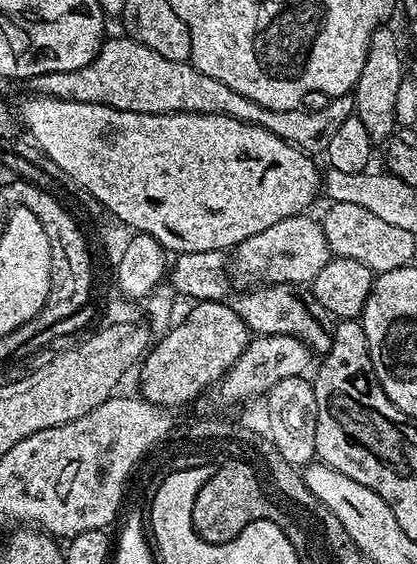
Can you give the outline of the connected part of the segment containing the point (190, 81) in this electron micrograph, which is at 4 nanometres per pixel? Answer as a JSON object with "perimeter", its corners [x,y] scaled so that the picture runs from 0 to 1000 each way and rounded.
{"perimeter":[[[307,62],[288,64],[264,64],[209,119],[58,138],[58,163],[180,183],[237,183],[326,200],[523,200],[631,225],[743,275],[787,273],[794,246],[854,199],[854,174],[839,167],[791,174],[775,197],[724,191],[650,197],[640,190],[621,190],[621,183],[588,168],[573,168],[573,161],[554,161],[544,147],[525,147],[525,140],[487,133],[453,108],[391,105],[391,98],[362,90],[362,83],[343,83],[343,76]]]}

